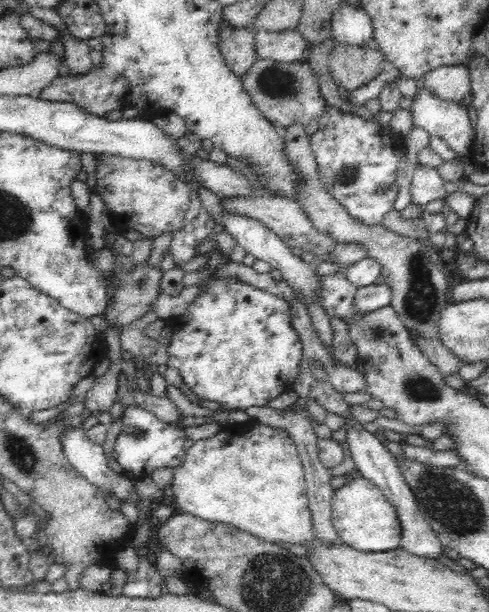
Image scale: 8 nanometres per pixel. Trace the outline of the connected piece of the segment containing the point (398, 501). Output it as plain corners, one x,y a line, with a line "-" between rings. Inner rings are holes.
351,412
349,413
349,417
346,418
346,425
349,426
346,443
350,449
349,453
352,456
352,460
356,463
354,469
358,469
363,478
378,486
382,490
384,498
397,511
402,528
401,547
418,557
426,557
427,559
437,561
444,554
444,549
441,548
443,543
437,536
437,533
430,527
422,512
420,512
414,493
408,486
397,460
374,434
362,429
362,425
352,416

